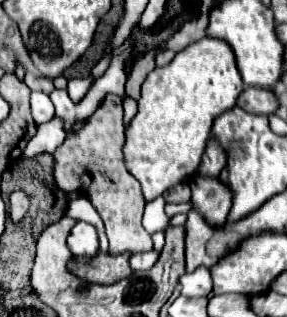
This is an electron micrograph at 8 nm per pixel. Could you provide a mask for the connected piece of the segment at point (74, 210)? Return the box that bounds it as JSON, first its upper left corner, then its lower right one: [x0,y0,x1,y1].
[66,196,109,252]

